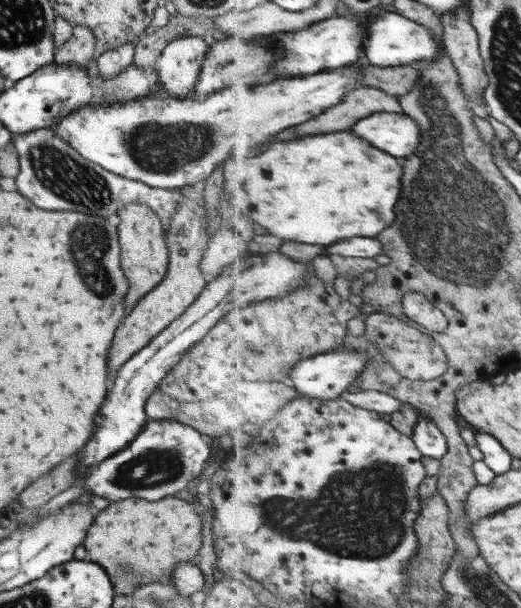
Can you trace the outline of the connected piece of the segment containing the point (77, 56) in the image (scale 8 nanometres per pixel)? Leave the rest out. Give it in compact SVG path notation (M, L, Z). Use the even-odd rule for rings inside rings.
M75 26L69 39L57 48L54 55L54 62L57 64L77 64L88 68L93 60L95 49L95 36L85 26Z

